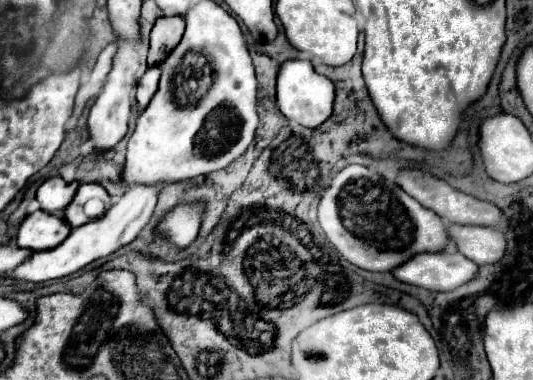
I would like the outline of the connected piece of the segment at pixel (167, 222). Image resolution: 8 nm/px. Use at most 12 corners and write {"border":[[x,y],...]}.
{"border":[[181,204],[159,224],[177,248],[199,232],[203,204]]}

